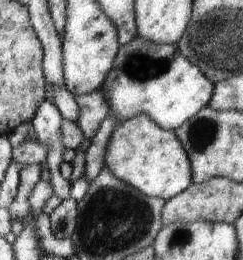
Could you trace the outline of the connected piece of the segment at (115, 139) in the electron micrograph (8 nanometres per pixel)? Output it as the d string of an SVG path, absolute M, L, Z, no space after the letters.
M144 113L133 115L118 124L111 134L104 164L114 176L139 193L164 201L184 192L193 183L188 155L175 132L158 126Z

